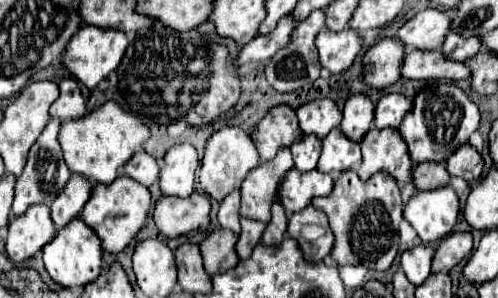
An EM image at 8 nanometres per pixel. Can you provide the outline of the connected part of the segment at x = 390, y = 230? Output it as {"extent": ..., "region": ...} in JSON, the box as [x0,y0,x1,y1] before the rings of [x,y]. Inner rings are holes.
{"extent":[311,170,403,272],"region":[[[347,170],[335,180],[335,188],[327,198],[315,198],[311,204],[325,212],[335,234],[331,258],[337,266],[363,264],[381,272],[391,268],[399,250],[399,222],[403,220],[403,202],[399,186],[389,174],[379,172],[371,180],[363,182],[355,170]]]}

